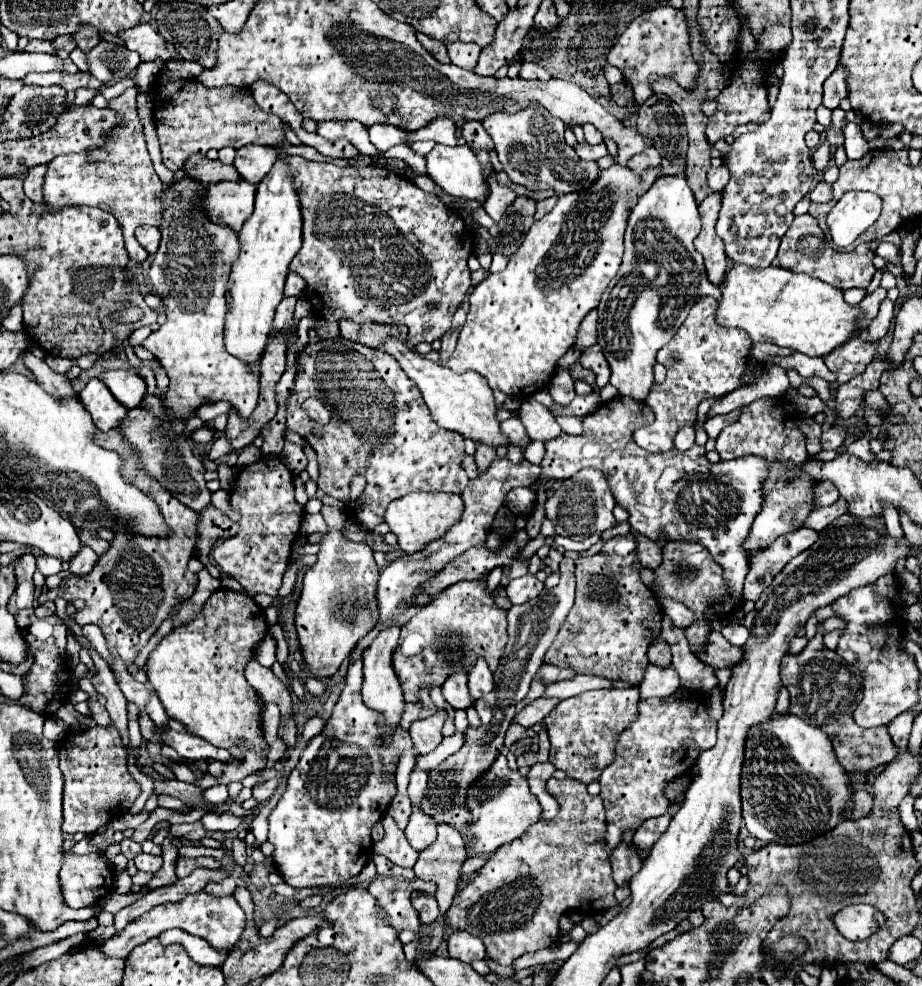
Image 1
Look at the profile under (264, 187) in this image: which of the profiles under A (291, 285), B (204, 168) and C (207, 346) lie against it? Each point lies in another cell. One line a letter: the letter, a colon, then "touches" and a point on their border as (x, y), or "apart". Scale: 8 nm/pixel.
A: touches (284, 283)
B: apart
C: touches (227, 309)

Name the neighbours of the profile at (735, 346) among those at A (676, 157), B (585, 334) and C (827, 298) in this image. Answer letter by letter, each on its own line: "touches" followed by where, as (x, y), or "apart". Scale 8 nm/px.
A: apart
B: apart
C: touches (731, 326)

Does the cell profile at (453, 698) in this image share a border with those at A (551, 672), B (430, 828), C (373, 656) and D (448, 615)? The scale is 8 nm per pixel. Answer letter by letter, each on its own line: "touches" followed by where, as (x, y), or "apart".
A: apart
B: apart
C: apart
D: touches (452, 674)

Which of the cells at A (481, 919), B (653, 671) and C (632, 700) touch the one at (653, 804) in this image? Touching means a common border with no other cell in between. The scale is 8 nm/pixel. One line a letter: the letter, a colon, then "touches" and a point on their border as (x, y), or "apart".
A: touches (606, 825)
B: touches (656, 696)
C: touches (618, 740)

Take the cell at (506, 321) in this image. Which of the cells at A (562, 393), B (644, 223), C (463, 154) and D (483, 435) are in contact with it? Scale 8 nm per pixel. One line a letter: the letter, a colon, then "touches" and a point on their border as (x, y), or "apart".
A: touches (551, 377)
B: touches (623, 239)
C: apart
D: touches (472, 371)

